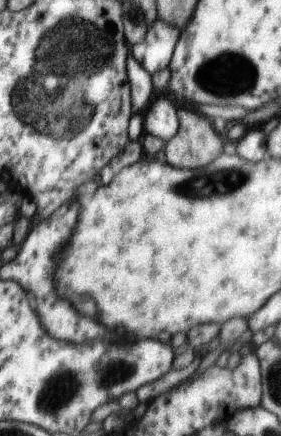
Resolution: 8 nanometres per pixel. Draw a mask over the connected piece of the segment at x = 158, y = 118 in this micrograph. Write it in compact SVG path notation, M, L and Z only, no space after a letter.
M166 97L150 101L142 116L145 132L164 143L176 134L177 122L176 108Z

